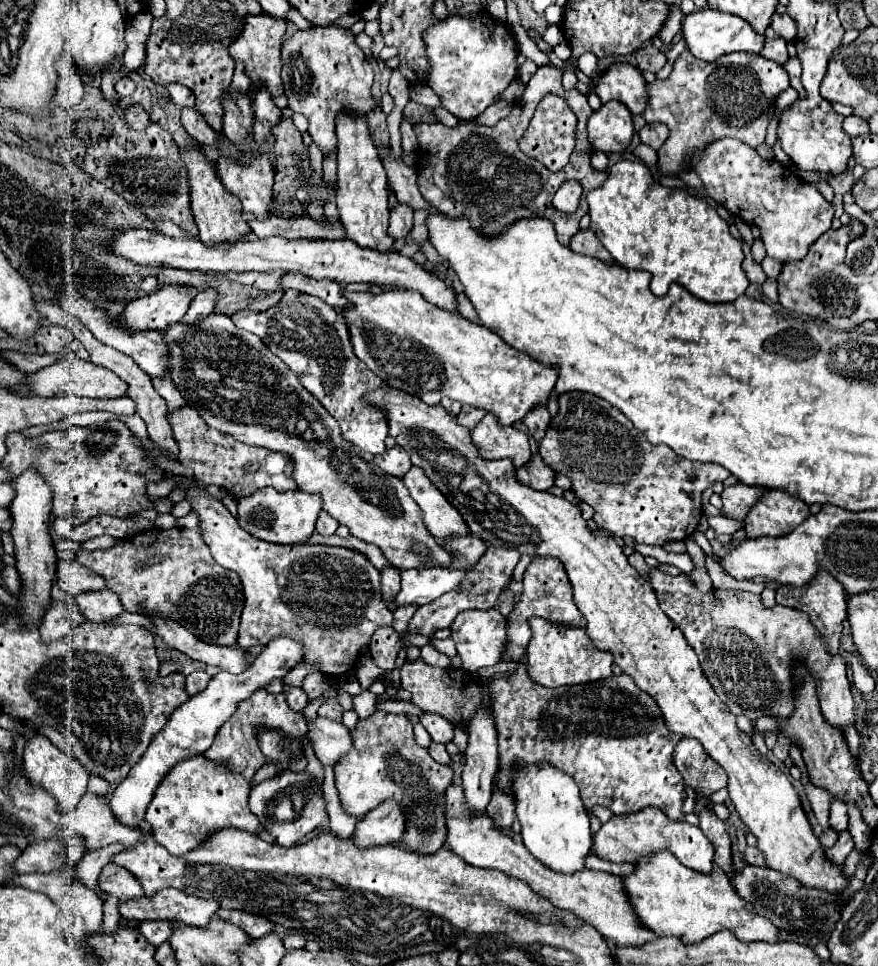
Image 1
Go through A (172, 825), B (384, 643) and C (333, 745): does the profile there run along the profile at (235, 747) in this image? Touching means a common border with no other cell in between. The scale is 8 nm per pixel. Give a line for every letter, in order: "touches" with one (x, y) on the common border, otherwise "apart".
A: touches (226, 768)
B: apart
C: touches (306, 729)

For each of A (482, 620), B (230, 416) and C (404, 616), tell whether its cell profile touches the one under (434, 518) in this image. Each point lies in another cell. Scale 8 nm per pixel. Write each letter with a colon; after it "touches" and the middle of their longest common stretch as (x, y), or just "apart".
A: apart
B: touches (421, 513)
C: apart

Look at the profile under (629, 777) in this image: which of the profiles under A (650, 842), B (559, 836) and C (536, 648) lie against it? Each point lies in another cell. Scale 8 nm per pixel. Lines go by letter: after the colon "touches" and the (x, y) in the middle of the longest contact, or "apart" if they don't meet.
A: touches (650, 806)
B: touches (555, 768)
C: touches (561, 685)

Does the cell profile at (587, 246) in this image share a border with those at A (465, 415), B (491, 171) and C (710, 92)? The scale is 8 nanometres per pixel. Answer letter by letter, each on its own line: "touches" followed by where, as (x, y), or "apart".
A: apart
B: touches (571, 237)
C: apart

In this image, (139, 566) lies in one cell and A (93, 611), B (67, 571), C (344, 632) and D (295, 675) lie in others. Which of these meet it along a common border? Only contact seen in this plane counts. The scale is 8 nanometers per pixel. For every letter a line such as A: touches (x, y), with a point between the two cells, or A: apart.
A: touches (117, 596)
B: touches (92, 571)
C: touches (229, 570)
D: apart

